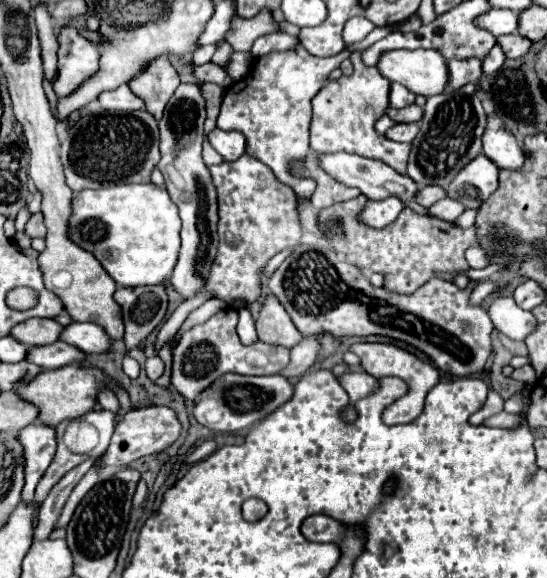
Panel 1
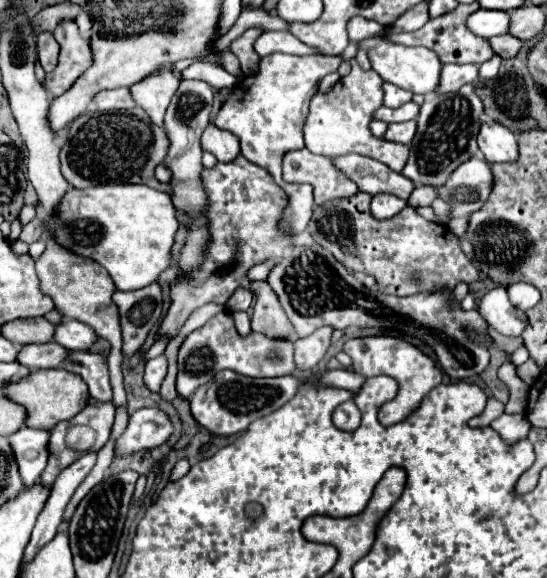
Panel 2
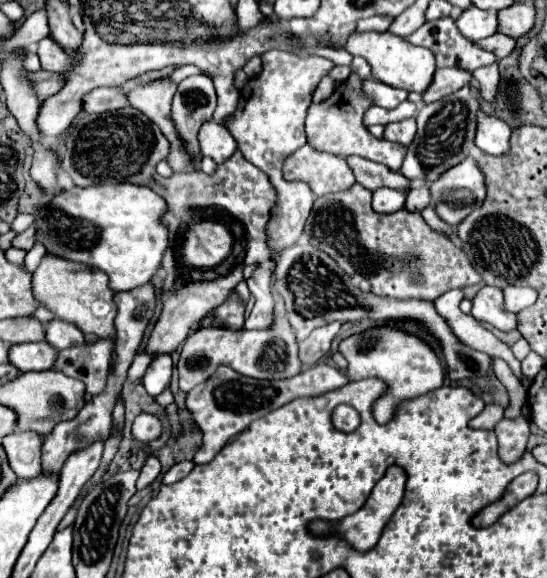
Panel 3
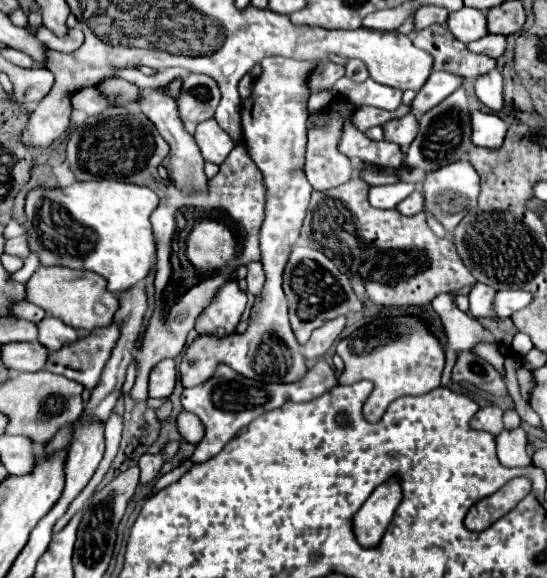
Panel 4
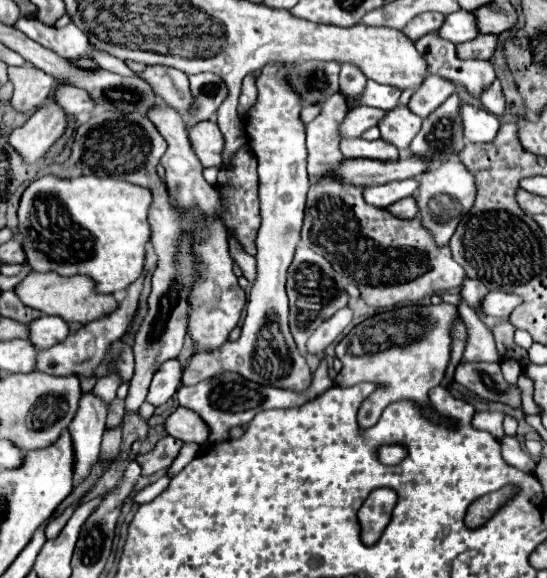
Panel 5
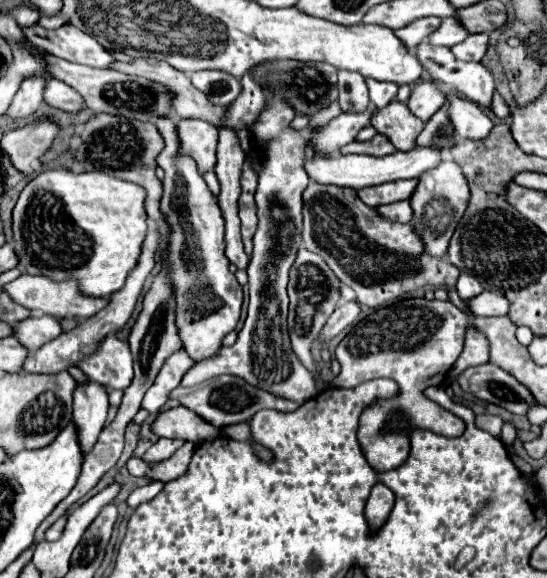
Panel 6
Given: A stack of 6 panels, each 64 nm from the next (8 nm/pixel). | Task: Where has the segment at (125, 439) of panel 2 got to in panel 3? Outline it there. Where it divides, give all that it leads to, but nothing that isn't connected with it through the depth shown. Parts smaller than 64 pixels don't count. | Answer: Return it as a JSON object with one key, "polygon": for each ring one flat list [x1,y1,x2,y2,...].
{"polygon":[[140,414,132,424,132,436,140,442,150,442,150,440,158,438,160,430,162,430,162,424,152,414]]}

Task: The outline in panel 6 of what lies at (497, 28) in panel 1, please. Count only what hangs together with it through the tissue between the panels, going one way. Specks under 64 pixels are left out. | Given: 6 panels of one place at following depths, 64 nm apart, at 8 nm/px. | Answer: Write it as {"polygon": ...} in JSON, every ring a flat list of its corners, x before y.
{"polygon":[[444,18,440,28,436,32,432,32,432,36,428,36,428,42,450,48,450,46,462,42,466,36,468,36,468,32,456,22,456,18]]}

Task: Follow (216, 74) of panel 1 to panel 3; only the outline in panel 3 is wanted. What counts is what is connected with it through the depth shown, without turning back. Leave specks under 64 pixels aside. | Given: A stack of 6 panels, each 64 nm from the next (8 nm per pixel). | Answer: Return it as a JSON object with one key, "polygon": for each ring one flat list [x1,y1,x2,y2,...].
{"polygon":[[186,65,186,66,181,66,174,70,174,72,169,75,168,77,175,83,180,83,182,80,185,78,196,75,196,74,205,74,202,72,199,68,197,68,194,65]]}

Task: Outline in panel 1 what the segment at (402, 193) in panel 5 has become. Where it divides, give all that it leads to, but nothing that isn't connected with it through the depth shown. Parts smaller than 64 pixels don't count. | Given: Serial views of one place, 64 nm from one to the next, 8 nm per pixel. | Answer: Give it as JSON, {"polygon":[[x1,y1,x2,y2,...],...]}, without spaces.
{"polygon":[[394,196,384,198,384,200,370,200,366,204,364,212,360,214,360,220,372,228,384,228,396,220,396,216,400,214,402,208,404,208,404,204]]}

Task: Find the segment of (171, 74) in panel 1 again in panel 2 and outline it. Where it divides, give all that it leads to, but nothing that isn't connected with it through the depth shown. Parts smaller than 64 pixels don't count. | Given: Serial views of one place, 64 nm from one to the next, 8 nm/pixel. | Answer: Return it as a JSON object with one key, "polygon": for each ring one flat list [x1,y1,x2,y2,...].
{"polygon":[[164,68,164,70,150,74,148,78,136,82,130,88,130,94,132,94,136,106,144,108,144,112,148,112,148,116,154,124,164,126,164,112,170,104,170,98,174,96,178,84,180,84,180,80,170,70]]}

